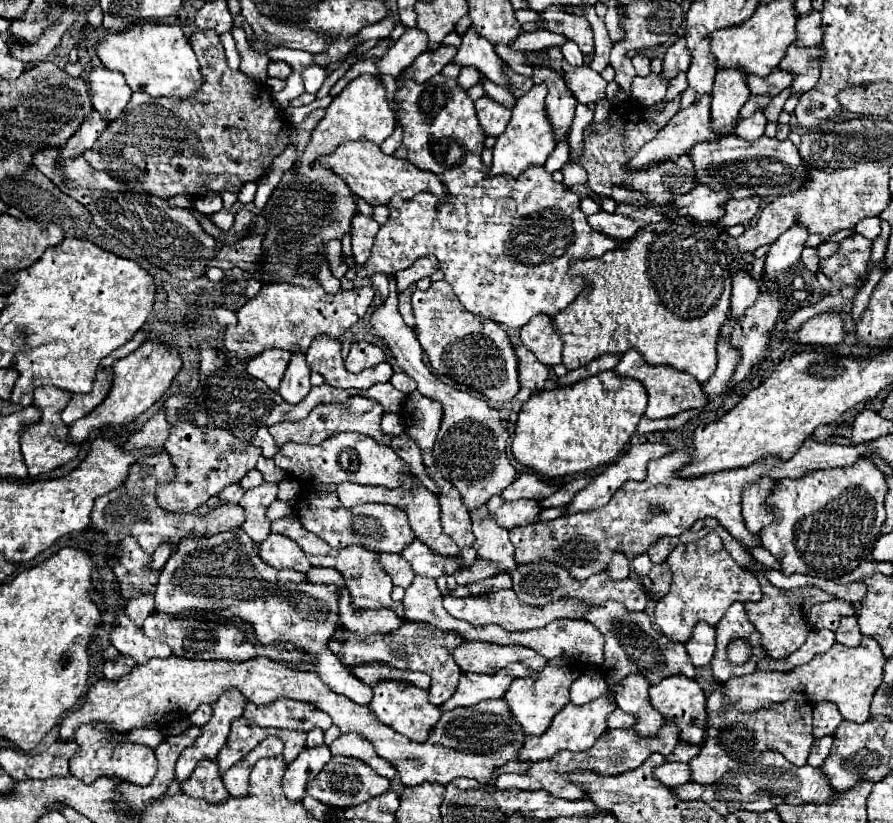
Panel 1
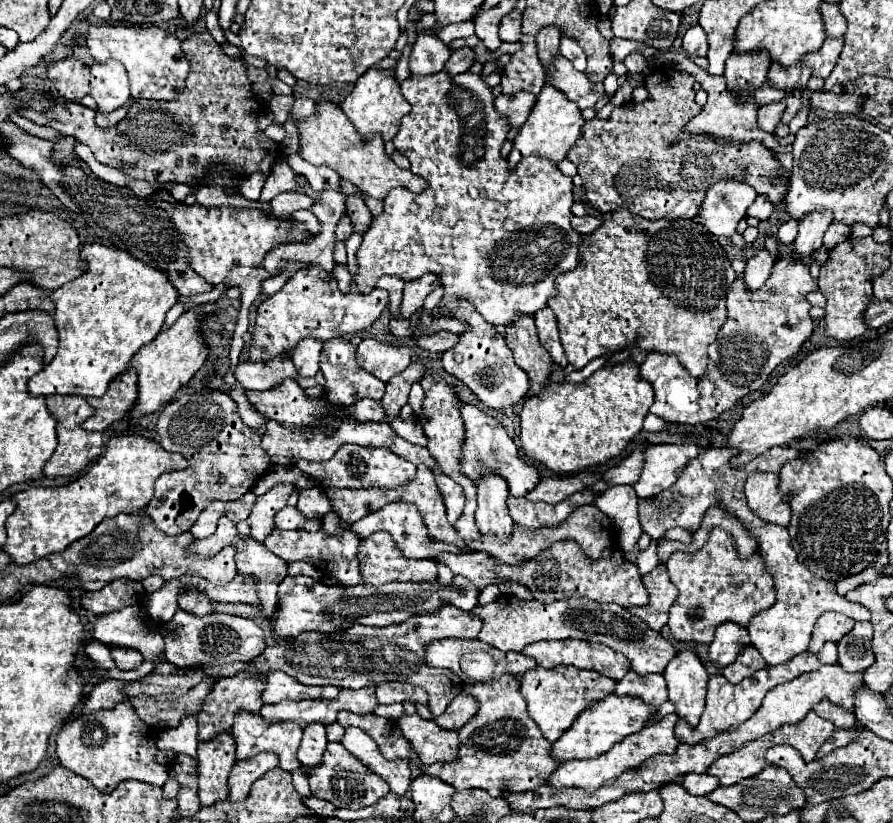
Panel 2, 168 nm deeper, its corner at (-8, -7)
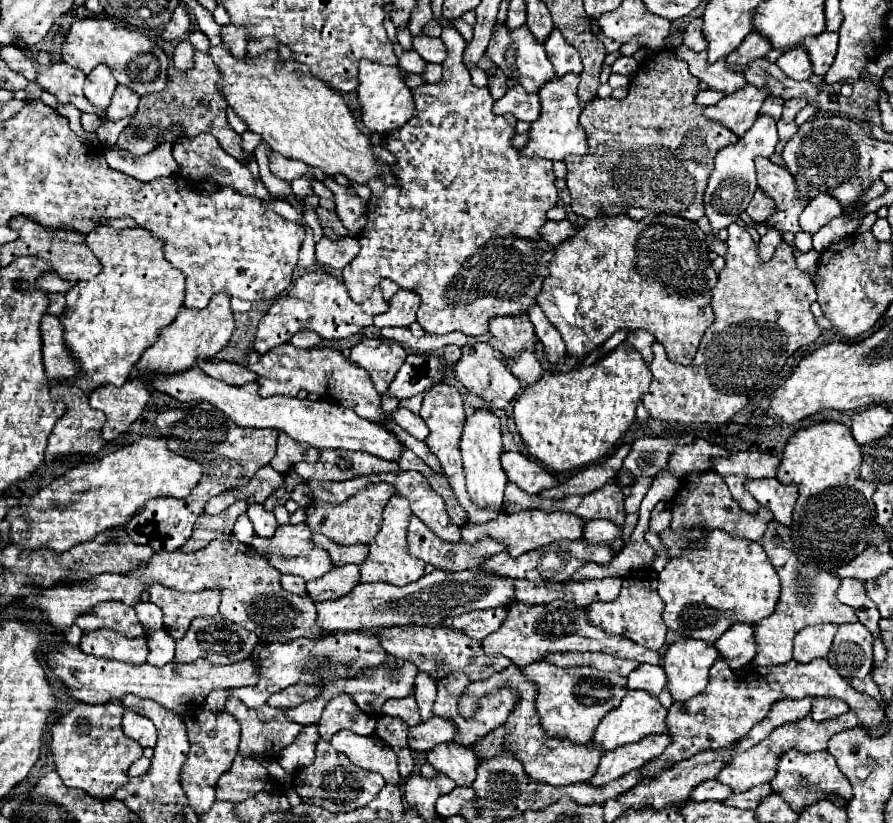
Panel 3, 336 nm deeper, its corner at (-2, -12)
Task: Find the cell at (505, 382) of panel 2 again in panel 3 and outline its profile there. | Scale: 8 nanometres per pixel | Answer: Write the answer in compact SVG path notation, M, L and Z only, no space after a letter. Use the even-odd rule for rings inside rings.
M476 343L476 345L464 345L462 357L454 363L454 377L476 397L480 397L488 407L504 409L522 389L520 381L508 371L504 361L500 359L498 351L490 343Z

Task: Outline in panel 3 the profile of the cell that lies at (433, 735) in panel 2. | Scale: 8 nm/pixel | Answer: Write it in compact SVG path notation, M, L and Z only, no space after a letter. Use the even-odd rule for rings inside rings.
M454 741L440 743L426 751L426 761L436 771L444 771L456 785L470 785L476 779L476 755L470 747L462 747Z

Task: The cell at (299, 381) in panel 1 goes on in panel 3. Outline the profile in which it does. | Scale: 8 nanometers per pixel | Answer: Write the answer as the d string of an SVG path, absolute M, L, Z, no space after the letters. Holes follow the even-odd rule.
M300 331L300 333L294 335L294 339L290 343L298 349L314 349L314 347L320 345L320 341L322 339L314 331Z

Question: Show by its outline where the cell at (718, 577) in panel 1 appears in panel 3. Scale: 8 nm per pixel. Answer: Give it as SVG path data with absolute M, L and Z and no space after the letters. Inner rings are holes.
M714 529L702 541L686 547L682 555L672 557L668 561L668 565L658 573L658 593L666 603L662 619L668 629L680 633L682 637L700 639L714 645L716 639L730 625L734 623L756 625L760 619L772 615L780 595L780 579L760 543L736 539L720 529Z

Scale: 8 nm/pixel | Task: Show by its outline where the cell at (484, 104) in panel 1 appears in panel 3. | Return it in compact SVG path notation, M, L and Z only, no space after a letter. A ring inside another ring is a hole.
M510 87L506 95L494 103L494 113L496 115L510 113L518 121L532 123L540 115L540 101L536 93L526 93L524 87Z

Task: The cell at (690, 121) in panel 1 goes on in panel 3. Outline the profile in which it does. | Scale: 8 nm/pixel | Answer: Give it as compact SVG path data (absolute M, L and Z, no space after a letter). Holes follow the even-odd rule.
M746 85L744 89L738 89L736 93L722 97L716 105L704 107L704 117L722 123L734 135L742 137L756 121L764 99L766 91Z

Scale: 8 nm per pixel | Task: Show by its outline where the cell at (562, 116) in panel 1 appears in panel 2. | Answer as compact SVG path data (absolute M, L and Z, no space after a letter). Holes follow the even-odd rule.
M546 26L536 34L536 46L538 46L538 56L542 64L552 62L552 58L558 56L558 44L560 44L562 32L558 32L556 26Z

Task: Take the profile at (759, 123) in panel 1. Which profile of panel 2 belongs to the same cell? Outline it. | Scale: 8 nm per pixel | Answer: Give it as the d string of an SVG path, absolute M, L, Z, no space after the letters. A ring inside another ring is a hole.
M786 100L770 102L758 110L758 126L766 132L774 132L776 124L782 120L782 114L786 110Z

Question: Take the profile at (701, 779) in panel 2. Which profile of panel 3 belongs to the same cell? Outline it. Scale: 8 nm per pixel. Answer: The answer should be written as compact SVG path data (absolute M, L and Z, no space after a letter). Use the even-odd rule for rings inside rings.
M712 779L712 781L704 781L704 783L696 785L690 793L690 799L698 801L698 803L710 801L710 799L712 801L724 801L728 795L732 795L732 789L728 785L716 781L716 779Z

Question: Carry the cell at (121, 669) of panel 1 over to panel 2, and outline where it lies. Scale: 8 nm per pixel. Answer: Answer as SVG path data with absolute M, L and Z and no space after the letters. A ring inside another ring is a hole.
M112 646L110 648L112 660L116 662L116 666L120 670L132 670L136 666L142 664L142 654L138 654L138 650L130 650L130 648L120 648L120 646Z

